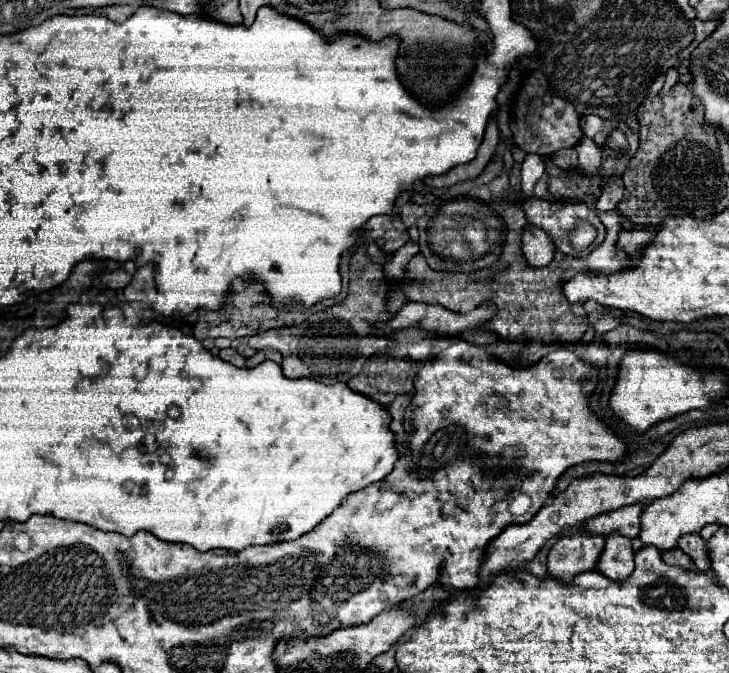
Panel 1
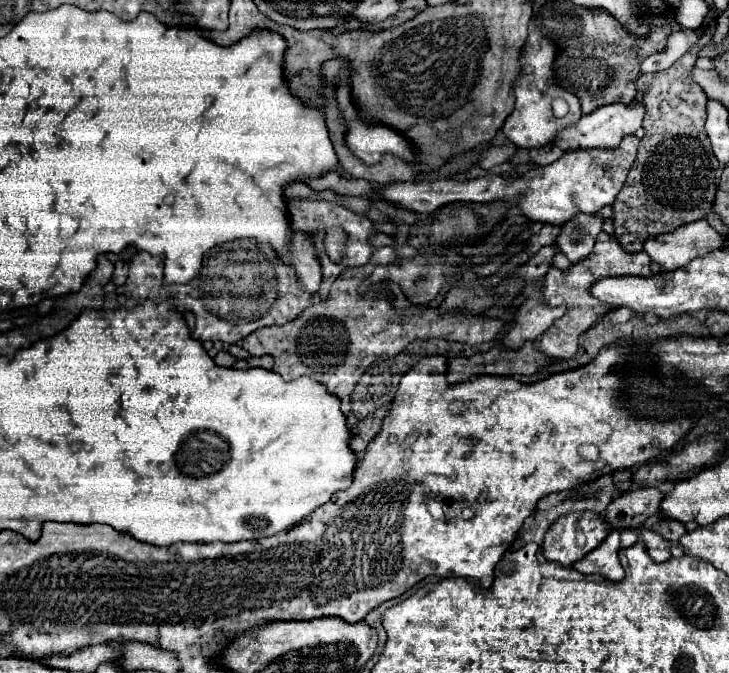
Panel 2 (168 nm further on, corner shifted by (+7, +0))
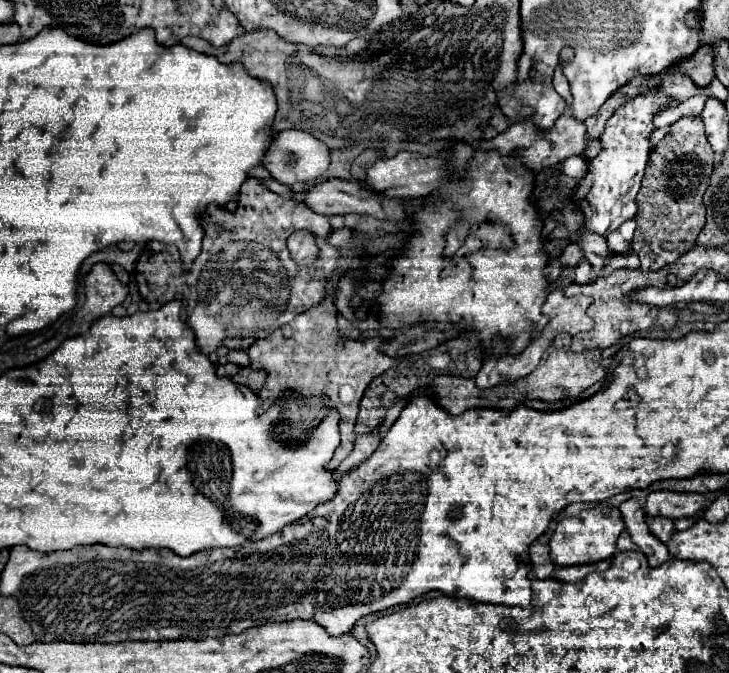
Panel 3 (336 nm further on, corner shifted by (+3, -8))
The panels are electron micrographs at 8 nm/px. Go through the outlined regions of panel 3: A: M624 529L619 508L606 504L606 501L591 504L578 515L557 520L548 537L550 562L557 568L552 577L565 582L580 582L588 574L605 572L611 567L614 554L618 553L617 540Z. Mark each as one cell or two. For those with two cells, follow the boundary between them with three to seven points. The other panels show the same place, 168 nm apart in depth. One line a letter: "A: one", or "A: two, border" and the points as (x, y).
A: two, border (611, 559), (601, 559), (599, 561), (565, 565), (557, 568)

